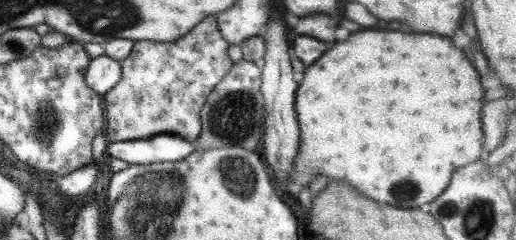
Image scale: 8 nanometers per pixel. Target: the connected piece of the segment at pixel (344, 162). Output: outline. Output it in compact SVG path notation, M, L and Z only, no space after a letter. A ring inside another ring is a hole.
M375 30L351 32L343 42L335 42L331 50L323 52L321 58L317 58L315 62L305 67L303 80L295 91L294 105L296 117L301 122L301 138L298 144L299 152L296 154L296 166L290 176L290 191L298 192L303 186L313 188L319 183L319 178L315 178L315 174L321 172L327 178L345 178L345 182L349 182L349 185L358 193L378 203L404 209L415 208L425 202L429 204L447 188L451 174L455 170L460 166L480 160L485 154L480 119L483 88L479 84L479 78L480 76L477 76L477 72L467 62L467 58L463 56L463 52L451 46L449 38L431 36L431 34L403 34L403 32L375 32Z

